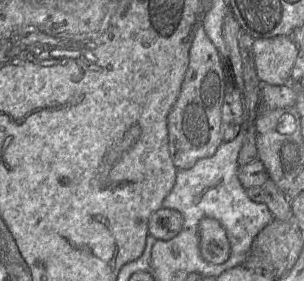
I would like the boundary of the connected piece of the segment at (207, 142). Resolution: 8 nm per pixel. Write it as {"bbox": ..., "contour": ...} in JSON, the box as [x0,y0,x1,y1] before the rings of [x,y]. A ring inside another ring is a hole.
{"bbox":[167,24,225,170],"contour":[[[200,24],[190,47],[189,63],[179,95],[167,117],[169,152],[177,170],[189,169],[199,159],[212,156],[224,142],[221,109],[225,92],[221,55]]]}

